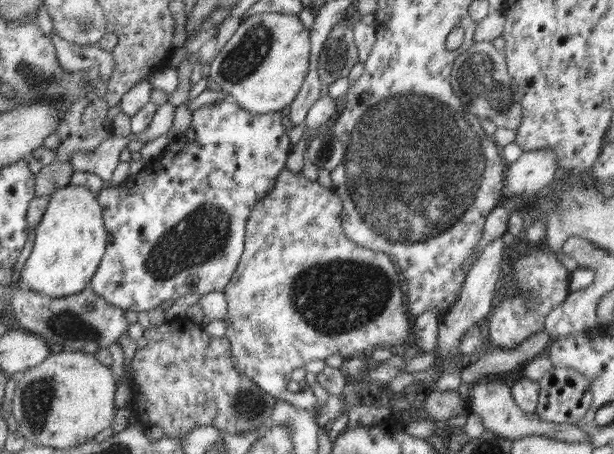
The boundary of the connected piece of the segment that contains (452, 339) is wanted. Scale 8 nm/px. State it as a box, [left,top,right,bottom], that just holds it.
[435,237,507,391]

